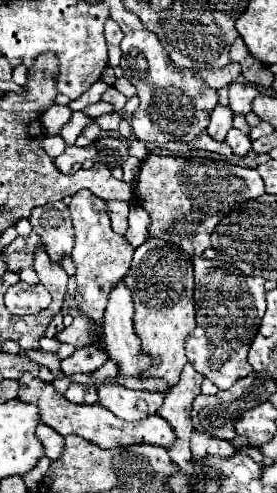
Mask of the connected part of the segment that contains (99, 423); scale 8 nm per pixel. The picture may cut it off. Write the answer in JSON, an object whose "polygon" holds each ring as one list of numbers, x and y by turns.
{"polygon":[[29,373,21,375,17,381,19,381,17,399,23,401,23,403,37,405,39,407,39,421,49,425,51,429,55,429,59,435,75,433,75,435,91,441,91,443,97,443,103,449,121,447,121,445,135,445,135,443,151,443,151,445,157,443,161,447,167,447,167,443,171,443,171,439,175,439,171,425,167,421,163,421,159,415,151,415,151,417,145,417,141,421,129,423,129,421,115,417,111,411,107,411,99,403,95,403,95,405,69,403,61,393,55,391,55,387,51,383,45,383,39,377,31,377]]}

